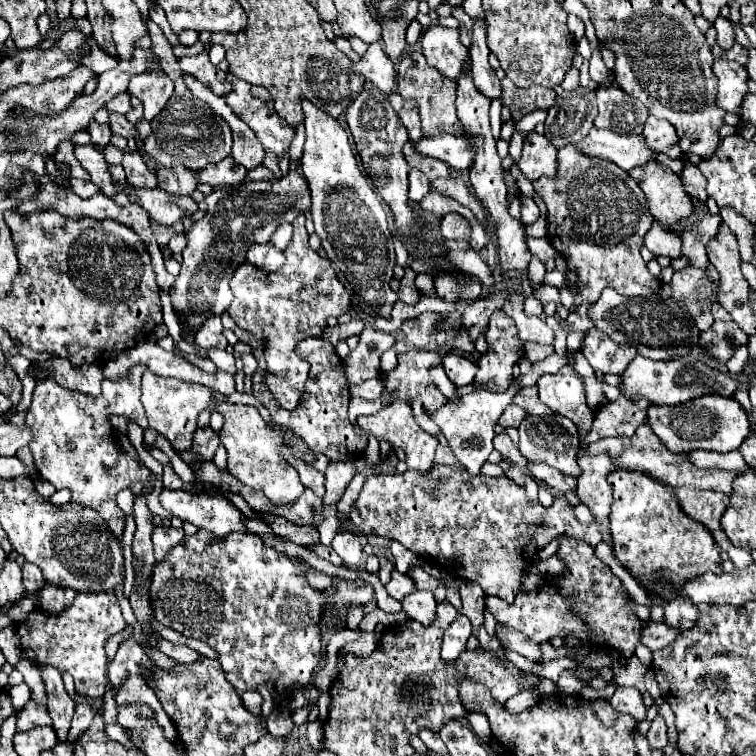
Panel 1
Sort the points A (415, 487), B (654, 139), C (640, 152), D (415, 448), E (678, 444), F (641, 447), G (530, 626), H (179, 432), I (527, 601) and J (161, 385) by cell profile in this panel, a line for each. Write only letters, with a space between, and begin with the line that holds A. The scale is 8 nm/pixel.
A
B
C
D
E
F
G I
H J

